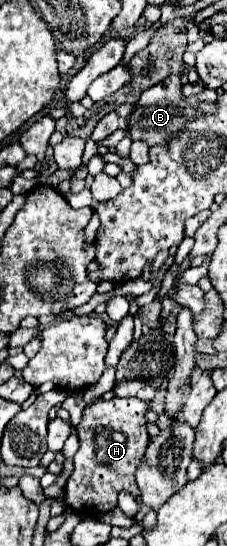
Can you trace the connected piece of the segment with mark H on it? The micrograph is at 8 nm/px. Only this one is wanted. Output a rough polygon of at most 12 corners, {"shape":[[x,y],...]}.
{"shape":[[99,400],[75,426],[71,508],[139,494],[149,402]]}

